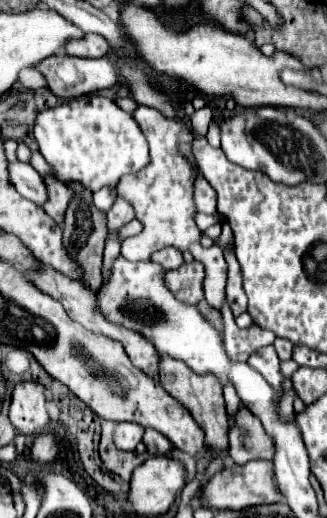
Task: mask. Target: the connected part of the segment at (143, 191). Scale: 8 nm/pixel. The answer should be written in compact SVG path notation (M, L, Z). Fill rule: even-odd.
M138 106L132 112L132 116L150 144L150 162L140 172L132 176L124 176L124 180L120 180L120 184L116 186L118 194L130 200L130 204L136 208L136 218L144 224L144 230L138 236L126 238L122 242L120 254L124 254L128 260L148 260L152 252L166 246L188 250L206 268L206 280L204 280L206 302L214 308L222 308L226 300L227 264L224 262L221 247L213 245L205 248L198 244L200 230L192 218L196 212L196 206L192 200L194 172L192 172L192 166L176 152L176 144L184 140L186 128L180 128L176 120L164 120L160 112L148 106Z

